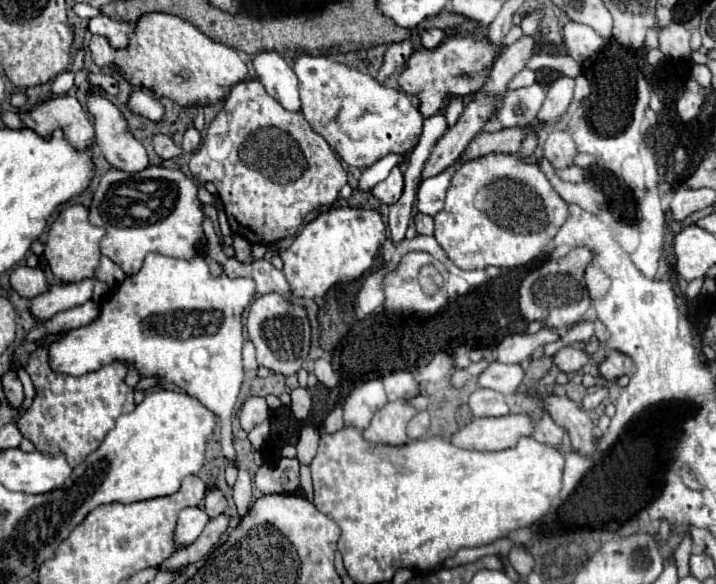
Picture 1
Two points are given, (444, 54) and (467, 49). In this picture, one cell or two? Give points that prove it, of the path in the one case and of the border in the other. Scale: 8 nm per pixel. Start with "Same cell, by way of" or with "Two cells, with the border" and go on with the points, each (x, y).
Same cell, by way of (447, 49)

